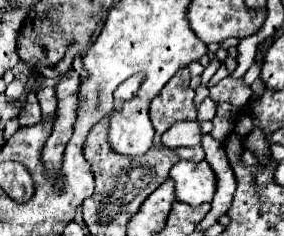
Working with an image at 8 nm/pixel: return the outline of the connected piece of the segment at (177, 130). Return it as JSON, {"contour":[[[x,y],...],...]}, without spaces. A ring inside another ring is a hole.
{"contour":[[[197,121],[175,123],[163,133],[163,143],[171,149],[175,147],[195,147],[201,143],[201,127]]]}

